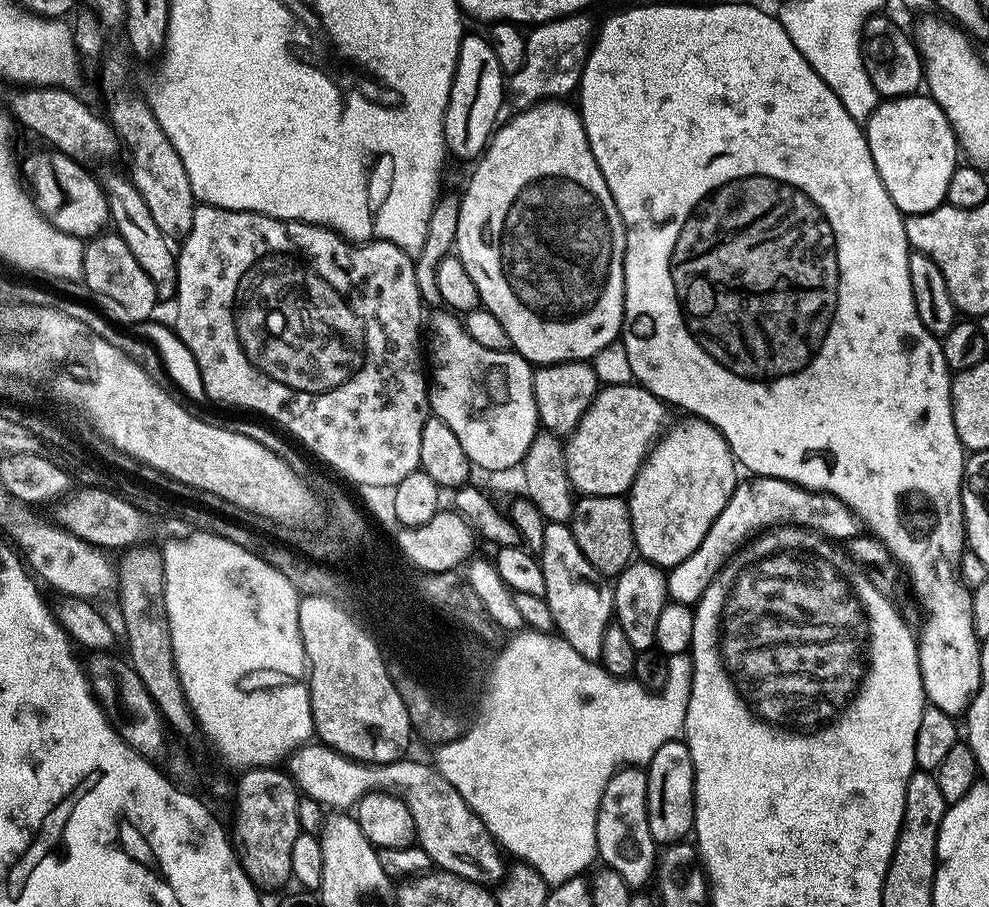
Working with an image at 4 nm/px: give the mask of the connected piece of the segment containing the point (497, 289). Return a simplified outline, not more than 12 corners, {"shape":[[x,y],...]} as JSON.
{"shape":[[579,111],[493,131],[454,252],[533,366],[624,327],[626,234]]}

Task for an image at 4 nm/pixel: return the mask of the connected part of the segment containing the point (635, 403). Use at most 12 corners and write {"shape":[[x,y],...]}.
{"shape":[[603,385],[564,444],[580,496],[627,494],[664,401]]}

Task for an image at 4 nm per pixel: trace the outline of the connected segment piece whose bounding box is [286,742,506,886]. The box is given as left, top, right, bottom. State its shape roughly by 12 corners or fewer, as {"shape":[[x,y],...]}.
{"shape":[[325,744],[286,771],[328,810],[371,792],[406,802],[439,871],[485,886],[505,857],[431,763],[360,764]]}

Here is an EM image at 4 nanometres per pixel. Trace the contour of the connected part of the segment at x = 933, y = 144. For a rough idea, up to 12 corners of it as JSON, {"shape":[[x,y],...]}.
{"shape":[[927,94],[881,99],[866,122],[901,212],[946,201],[958,145]]}

